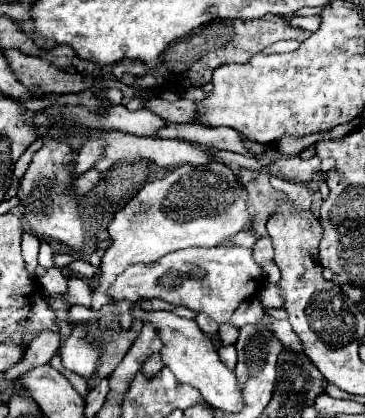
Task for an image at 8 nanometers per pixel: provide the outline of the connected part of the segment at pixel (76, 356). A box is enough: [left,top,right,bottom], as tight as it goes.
[59,325,99,379]

